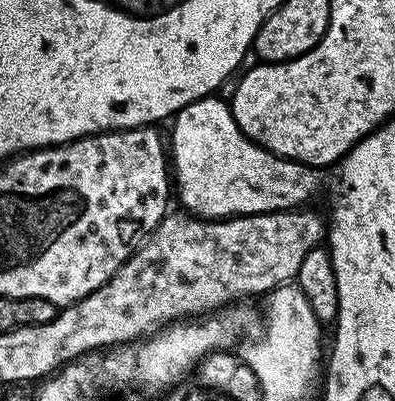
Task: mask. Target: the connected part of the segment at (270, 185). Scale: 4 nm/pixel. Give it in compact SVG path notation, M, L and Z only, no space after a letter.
M210 95L199 99L195 103L185 105L172 118L173 145L171 141L171 173L175 178L175 193L181 196L182 210L188 211L192 216L202 219L224 219L227 217L239 217L247 213L276 213L282 209L296 209L304 206L305 201L317 189L318 170L312 165L302 165L300 161L289 161L285 157L276 157L271 151L267 151L261 145L257 145L242 131L239 123L235 123L230 102L221 100L220 96Z

